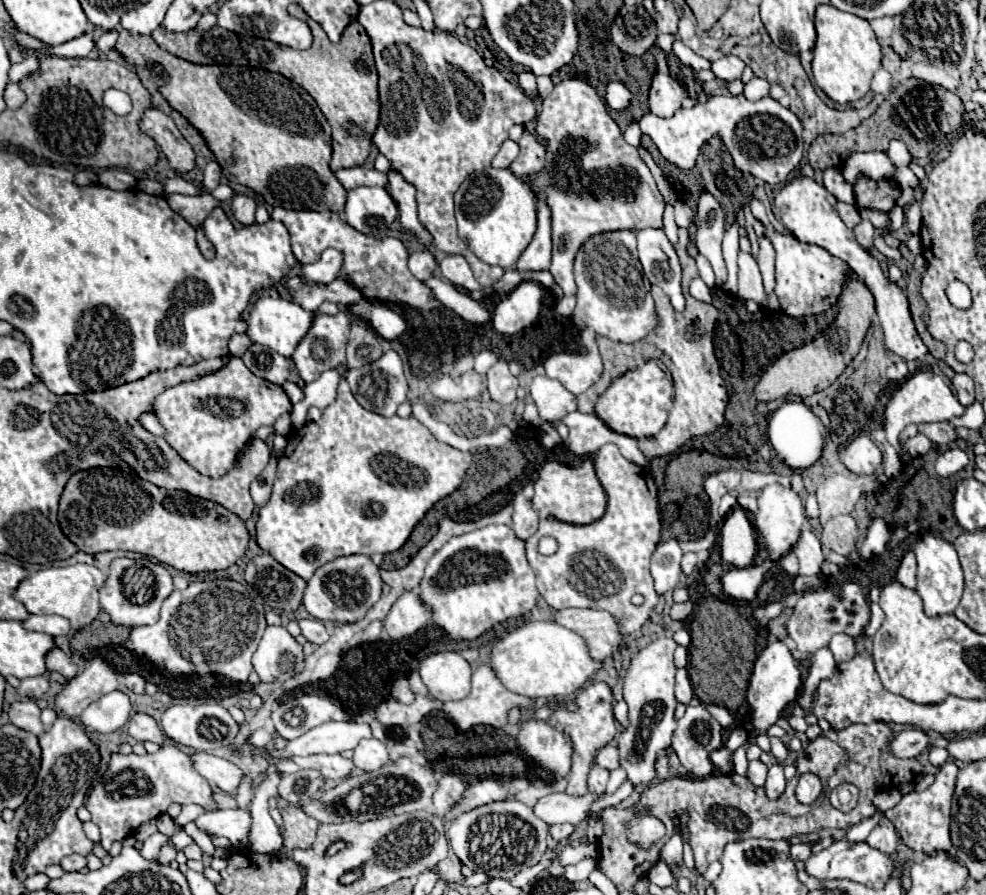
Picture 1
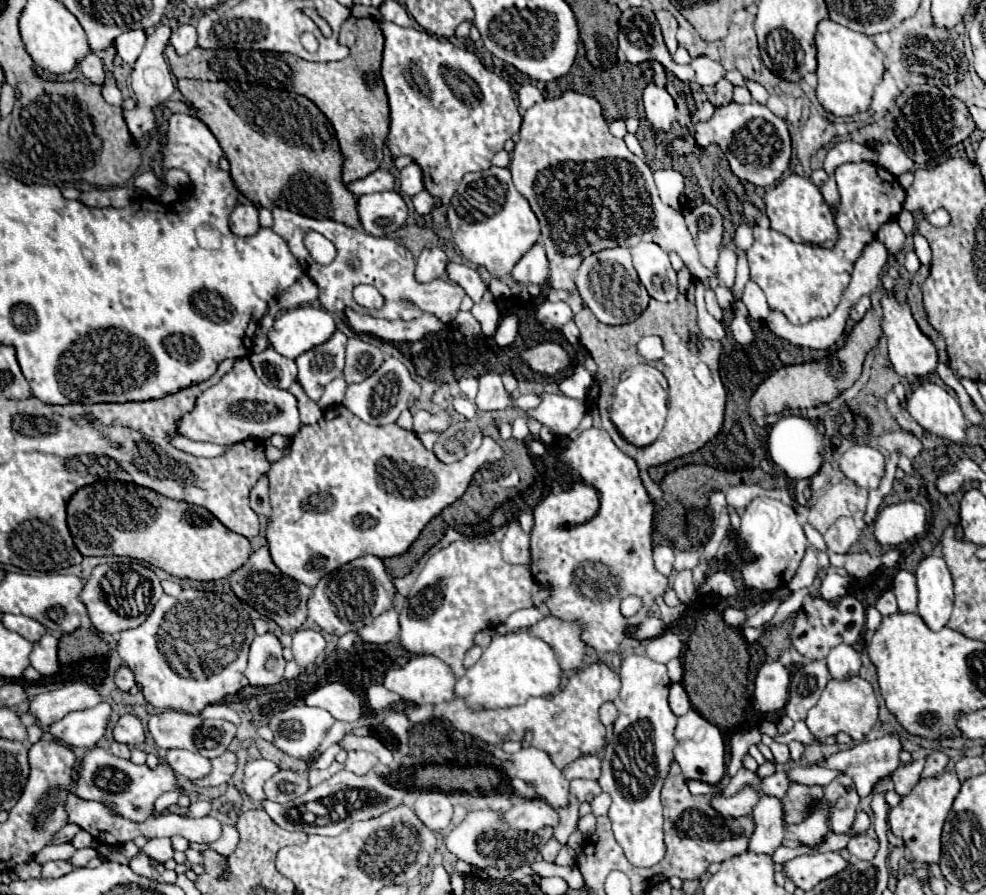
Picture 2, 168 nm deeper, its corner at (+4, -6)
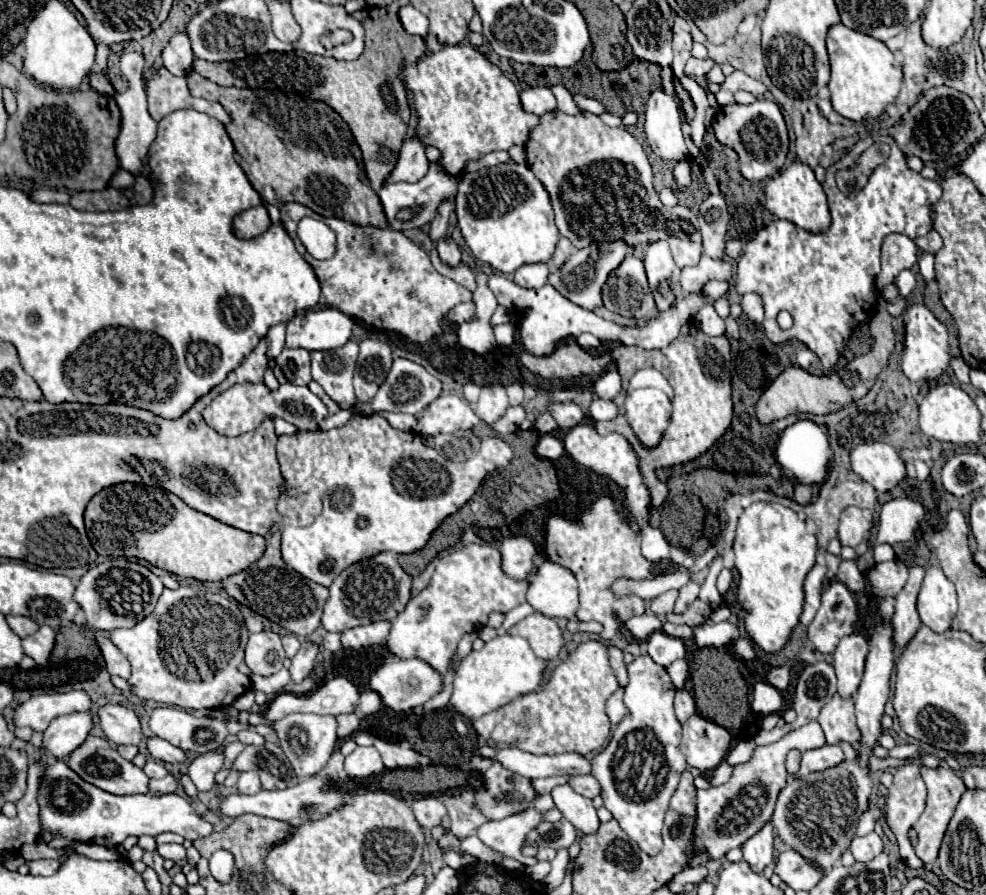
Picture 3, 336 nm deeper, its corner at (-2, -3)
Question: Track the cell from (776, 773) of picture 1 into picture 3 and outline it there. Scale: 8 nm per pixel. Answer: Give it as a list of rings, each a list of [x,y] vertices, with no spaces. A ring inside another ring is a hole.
[[[768,822],[758,834],[754,834],[744,846],[742,846],[742,852],[744,852],[744,862],[748,862],[748,866],[754,870],[754,872],[764,872],[764,868],[772,862],[772,842],[776,838],[776,832],[774,832],[774,826]]]

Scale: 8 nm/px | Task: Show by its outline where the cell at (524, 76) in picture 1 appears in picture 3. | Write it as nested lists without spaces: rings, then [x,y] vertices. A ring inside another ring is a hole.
[[[528,88],[520,94],[520,100],[522,100],[522,108],[536,116],[556,110],[556,98],[550,92],[550,88]]]

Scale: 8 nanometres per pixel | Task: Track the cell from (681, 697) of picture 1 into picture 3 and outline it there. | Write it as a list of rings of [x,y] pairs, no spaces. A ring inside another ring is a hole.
[[[676,690],[676,698],[674,698],[674,708],[676,708],[676,718],[684,724],[684,720],[688,720],[688,716],[696,714],[696,704],[694,698],[688,690]]]

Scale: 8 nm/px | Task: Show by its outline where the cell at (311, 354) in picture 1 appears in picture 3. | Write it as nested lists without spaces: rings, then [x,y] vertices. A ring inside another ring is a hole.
[[[348,342],[338,350],[312,352],[312,378],[324,388],[324,392],[338,402],[340,408],[352,408],[354,390],[352,374],[358,358],[358,344]]]

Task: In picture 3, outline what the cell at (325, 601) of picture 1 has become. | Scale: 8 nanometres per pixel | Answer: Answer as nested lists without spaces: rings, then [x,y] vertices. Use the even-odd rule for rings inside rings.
[[[380,552],[370,560],[362,560],[346,568],[330,586],[330,598],[324,606],[322,626],[328,632],[344,632],[354,626],[388,620],[392,622],[408,604],[412,596],[412,578],[402,570],[396,554]]]

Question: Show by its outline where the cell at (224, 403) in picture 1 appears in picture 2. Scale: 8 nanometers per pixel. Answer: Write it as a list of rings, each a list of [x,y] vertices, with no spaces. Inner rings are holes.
[[[242,357],[242,359],[236,359],[232,371],[228,371],[214,387],[206,389],[196,399],[194,411],[182,415],[176,423],[176,429],[180,435],[192,441],[210,441],[218,445],[230,445],[230,443],[240,443],[244,439],[254,439],[254,437],[266,439],[276,433],[286,439],[292,439],[296,431],[300,429],[300,419],[298,419],[296,397],[284,389],[264,385],[256,377],[248,357]]]

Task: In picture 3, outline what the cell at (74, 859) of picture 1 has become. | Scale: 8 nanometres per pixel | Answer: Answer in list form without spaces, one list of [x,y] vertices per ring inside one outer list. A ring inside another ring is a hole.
[[[34,860],[34,862],[28,862],[28,868],[30,868],[30,874],[34,876],[50,876],[60,868],[60,862],[58,860]]]

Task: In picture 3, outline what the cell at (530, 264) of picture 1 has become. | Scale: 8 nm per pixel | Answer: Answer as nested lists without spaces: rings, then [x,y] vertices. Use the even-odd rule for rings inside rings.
[[[526,264],[514,272],[514,282],[522,288],[540,288],[546,284],[548,264]]]

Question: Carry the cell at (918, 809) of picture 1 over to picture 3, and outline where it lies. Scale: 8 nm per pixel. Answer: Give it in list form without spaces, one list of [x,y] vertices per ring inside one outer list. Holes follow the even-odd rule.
[[[922,766],[920,768],[920,774],[926,782],[926,788],[928,788],[928,800],[926,800],[926,810],[924,814],[920,816],[920,820],[914,824],[914,830],[918,832],[918,844],[914,846],[916,850],[916,856],[926,864],[926,866],[932,866],[938,858],[938,848],[940,848],[940,842],[944,838],[944,832],[946,832],[946,826],[954,814],[954,808],[962,796],[962,792],[966,790],[962,778],[952,770],[952,768],[928,768],[928,766]]]

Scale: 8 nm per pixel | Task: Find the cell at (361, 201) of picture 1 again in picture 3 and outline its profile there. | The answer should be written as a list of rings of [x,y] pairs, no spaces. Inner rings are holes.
[[[432,162],[428,168],[428,174],[424,178],[420,178],[418,182],[392,182],[392,184],[384,184],[384,188],[378,192],[388,224],[394,230],[414,230],[420,228],[428,222],[432,222],[436,218],[438,206],[444,200],[454,200],[456,198],[456,188],[460,184],[460,176],[448,176],[448,172],[444,172],[440,168],[440,162]]]

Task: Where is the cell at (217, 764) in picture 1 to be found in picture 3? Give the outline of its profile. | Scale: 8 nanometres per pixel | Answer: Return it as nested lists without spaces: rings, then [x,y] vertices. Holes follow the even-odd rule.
[[[152,736],[152,738],[146,738],[146,748],[148,752],[156,758],[156,760],[162,760],[162,762],[170,762],[170,764],[176,764],[176,762],[182,762],[186,764],[188,762],[188,754],[172,744],[168,744],[166,740],[160,740],[158,736]]]

